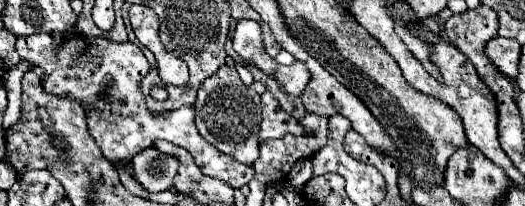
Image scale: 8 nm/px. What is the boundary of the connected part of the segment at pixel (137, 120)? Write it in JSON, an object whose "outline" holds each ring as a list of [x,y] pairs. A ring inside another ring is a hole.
{"outline":[[[35,34],[19,36],[17,52],[23,60],[29,60],[45,70],[41,82],[47,92],[55,96],[73,96],[75,100],[79,100],[79,104],[87,110],[89,134],[95,138],[97,146],[109,162],[131,160],[141,150],[149,148],[155,140],[165,138],[167,142],[185,148],[205,176],[223,180],[231,188],[241,188],[249,184],[253,174],[251,166],[227,158],[215,146],[205,142],[195,128],[193,108],[185,106],[165,114],[155,114],[147,110],[145,98],[139,90],[139,82],[147,74],[147,58],[137,44],[73,34],[71,40],[63,40],[61,46],[55,46],[49,34]],[[103,78],[113,78],[115,82],[115,86],[111,86],[111,98],[99,98],[99,86],[103,84]]]}

